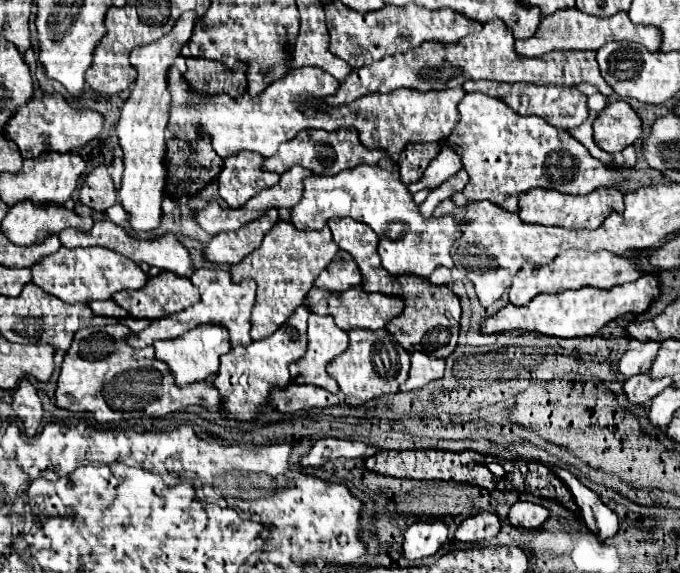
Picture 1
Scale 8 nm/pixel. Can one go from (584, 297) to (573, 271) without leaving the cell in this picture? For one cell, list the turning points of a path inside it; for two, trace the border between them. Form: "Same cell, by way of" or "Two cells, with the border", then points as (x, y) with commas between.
Two cells, with the border (528, 304), (539, 294), (558, 294), (567, 290), (579, 290), (579, 288), (586, 287), (610, 290), (615, 286), (622, 286), (636, 280)

